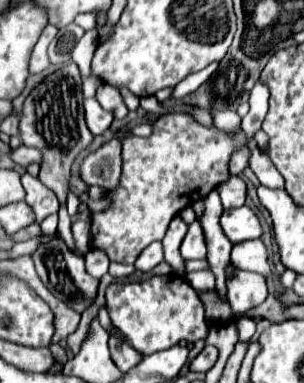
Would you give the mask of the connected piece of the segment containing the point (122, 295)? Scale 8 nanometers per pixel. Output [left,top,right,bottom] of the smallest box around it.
[107,275,207,355]

